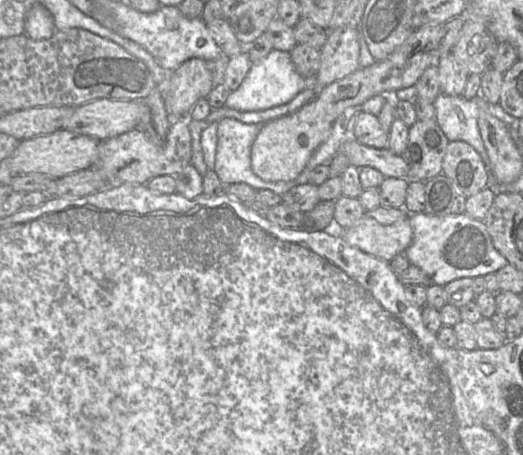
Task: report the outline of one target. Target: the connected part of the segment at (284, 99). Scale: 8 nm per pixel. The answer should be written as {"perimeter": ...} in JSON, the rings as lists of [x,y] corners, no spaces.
{"perimeter":[[[273,49],[266,57],[252,64],[241,85],[235,91],[230,92],[225,106],[238,111],[265,110],[268,108],[286,104],[303,90],[313,87],[318,87],[316,77],[302,77],[294,67],[294,64],[291,60],[290,52]]]}

